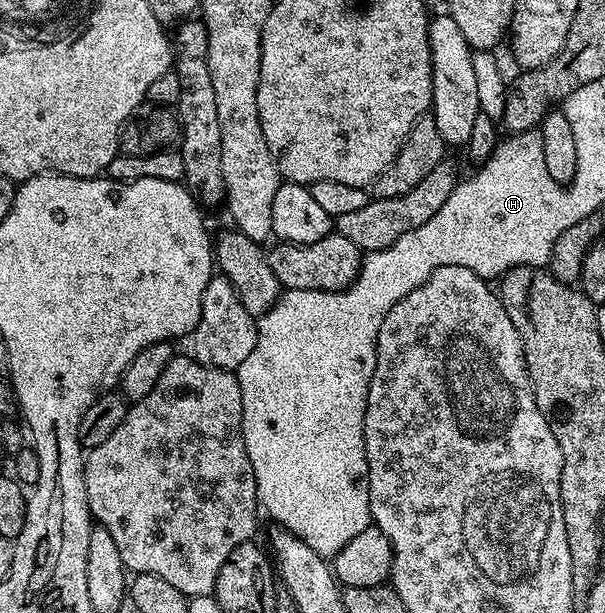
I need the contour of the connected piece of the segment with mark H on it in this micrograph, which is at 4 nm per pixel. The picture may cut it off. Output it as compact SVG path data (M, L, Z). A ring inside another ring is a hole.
M531 130L510 134L497 145L490 159L479 167L478 173L471 180L463 179L448 194L448 202L440 206L440 211L432 214L424 226L420 226L414 232L404 234L392 242L383 252L367 252L362 261L362 268L358 271L358 276L349 288L342 288L338 292L325 292L324 290L286 290L279 295L277 302L264 313L257 317L258 337L256 346L248 358L236 370L238 381L240 382L240 394L242 395L242 433L244 434L244 446L248 458L252 462L252 470L256 478L256 490L258 491L258 502L261 511L267 512L274 519L273 523L279 527L286 528L292 534L296 534L316 554L324 558L332 558L360 530L371 527L370 519L370 491L368 490L368 458L366 457L366 439L364 438L364 414L366 413L366 403L368 402L368 390L372 382L372 374L376 370L376 354L378 353L378 335L380 326L384 326L384 318L396 302L400 302L416 286L420 286L429 278L440 266L464 266L472 270L477 276L483 278L501 278L506 272L514 267L534 267L542 268L549 265L550 256L554 252L556 242L568 226L576 226L578 220L583 220L588 215L586 207L578 202L578 197L573 195L571 189L565 184L556 182L552 174L548 174L548 166L544 166L544 146L542 145L541 131Z

